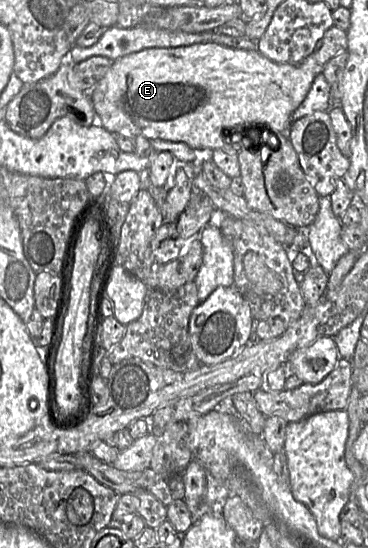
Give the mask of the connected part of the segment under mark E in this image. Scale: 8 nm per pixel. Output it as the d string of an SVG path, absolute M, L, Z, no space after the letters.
M217 43L148 48L115 60L89 96L100 126L112 134L184 142L200 155L223 147L232 147L238 152L251 146L245 140L249 134L270 130L287 135L292 113L306 98L321 71L314 52L299 64L286 64L276 63L257 50L236 49Z

